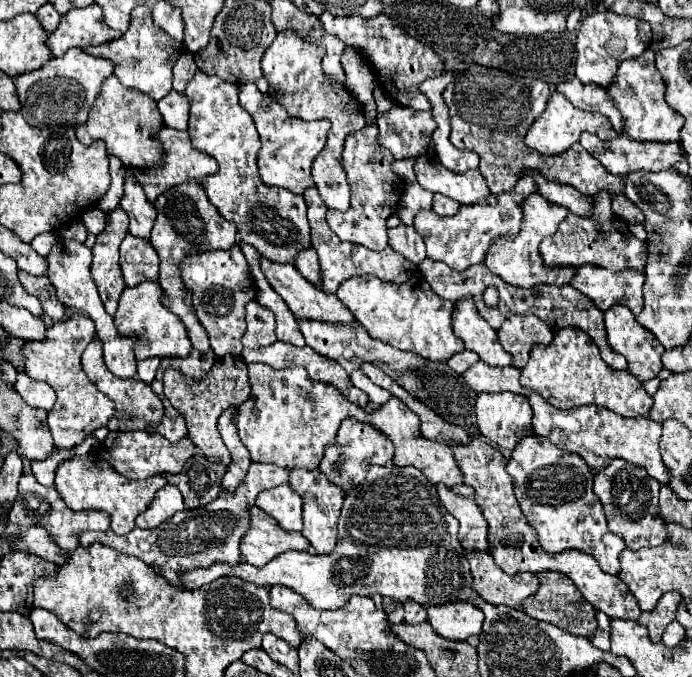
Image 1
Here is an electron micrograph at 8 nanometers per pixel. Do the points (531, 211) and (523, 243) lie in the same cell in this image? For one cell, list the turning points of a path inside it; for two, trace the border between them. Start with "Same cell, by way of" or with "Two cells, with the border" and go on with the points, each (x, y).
Same cell, by way of (528, 227)

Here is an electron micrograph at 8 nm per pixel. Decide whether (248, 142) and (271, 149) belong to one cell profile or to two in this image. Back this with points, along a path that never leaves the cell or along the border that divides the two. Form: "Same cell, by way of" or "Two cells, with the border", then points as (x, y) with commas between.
Two cells, with the border (240, 104), (250, 114), (259, 134), (261, 148), (258, 152), (257, 163), (260, 178), (266, 186), (282, 188)

